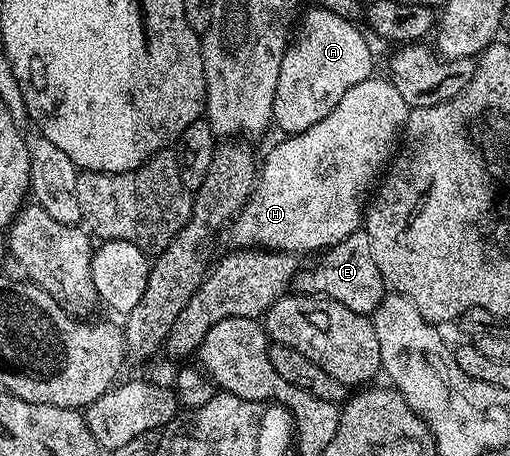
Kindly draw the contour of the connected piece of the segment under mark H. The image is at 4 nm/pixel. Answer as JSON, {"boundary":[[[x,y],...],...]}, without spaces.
{"boundary":[[[372,76],[361,84],[353,84],[353,88],[349,88],[349,92],[337,100],[337,108],[333,108],[325,120],[317,120],[317,124],[305,132],[284,137],[283,142],[273,148],[273,152],[265,155],[255,180],[255,189],[229,223],[230,245],[235,248],[322,252],[360,229],[365,218],[363,197],[371,181],[373,186],[388,165],[400,141],[401,131],[407,125],[408,113],[409,107],[401,92],[397,92],[397,88],[386,77]]]}

